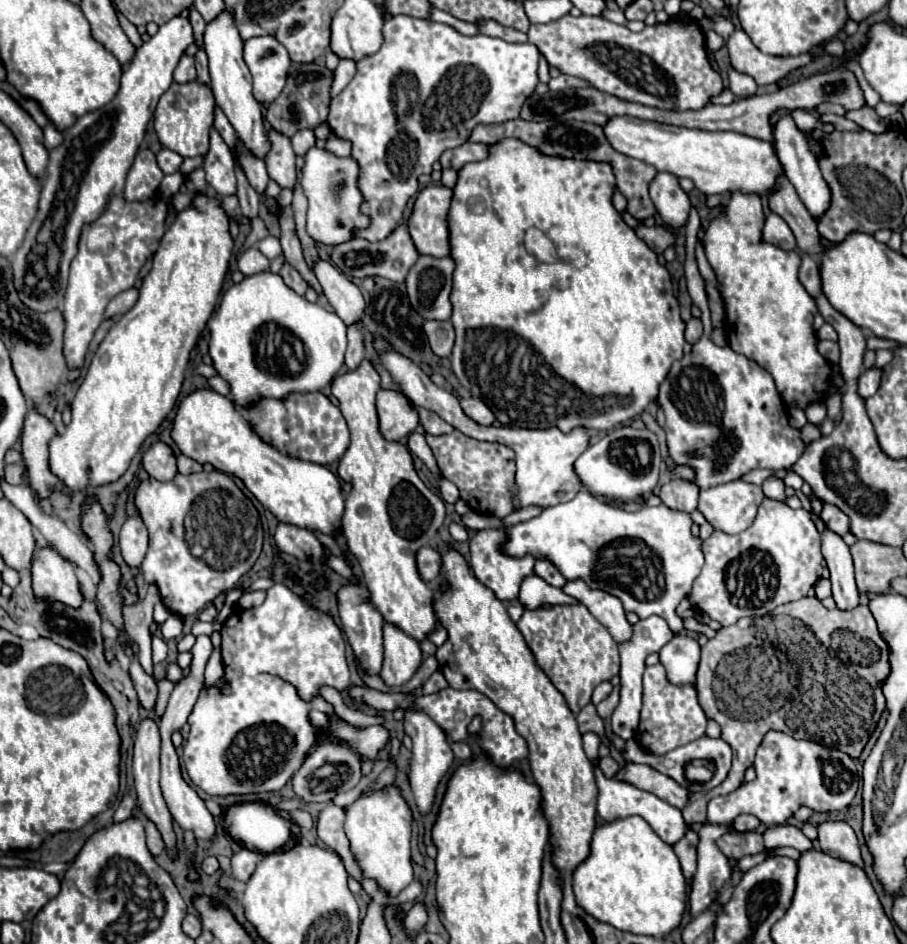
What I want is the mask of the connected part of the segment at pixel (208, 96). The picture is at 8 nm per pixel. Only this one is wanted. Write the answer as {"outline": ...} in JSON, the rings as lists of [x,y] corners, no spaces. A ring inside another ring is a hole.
{"outline":[[[173,82],[163,98],[159,98],[155,110],[155,132],[159,142],[181,156],[205,156],[209,150],[209,128],[213,126],[213,106],[215,98],[207,86],[201,86],[199,82]]]}

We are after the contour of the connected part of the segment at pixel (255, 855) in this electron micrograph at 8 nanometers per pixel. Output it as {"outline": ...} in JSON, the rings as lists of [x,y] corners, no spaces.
{"outline":[[[241,848],[239,852],[235,852],[231,856],[231,876],[239,882],[247,882],[255,870],[259,858],[261,858],[259,852],[251,852],[247,848]]]}

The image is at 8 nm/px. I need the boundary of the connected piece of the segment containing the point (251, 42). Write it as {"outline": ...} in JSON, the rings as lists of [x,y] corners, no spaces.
{"outline":[[[275,36],[249,38],[243,50],[245,64],[253,76],[253,96],[261,104],[273,102],[285,82],[291,66],[287,48]]]}

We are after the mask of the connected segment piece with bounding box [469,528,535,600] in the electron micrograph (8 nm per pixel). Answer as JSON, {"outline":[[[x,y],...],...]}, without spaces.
{"outline":[[[501,528],[499,530],[479,530],[471,538],[471,544],[469,544],[471,546],[471,568],[477,580],[485,584],[487,588],[491,588],[499,600],[517,600],[521,580],[533,574],[535,558],[531,558],[531,554],[525,554],[523,558],[507,558],[507,554],[499,550],[499,542],[503,542],[503,538],[507,538],[507,532]]]}

